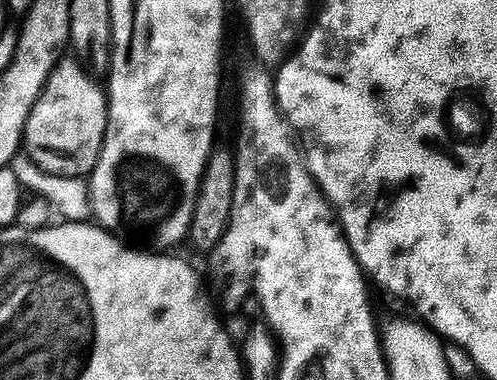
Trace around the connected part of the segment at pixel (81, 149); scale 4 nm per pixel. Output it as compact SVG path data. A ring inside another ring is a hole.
M58 59L53 69L51 69L45 84L42 87L41 93L38 94L37 101L34 102L32 110L30 110L29 117L26 120L24 137L23 137L23 148L27 153L28 157L34 161L45 172L50 172L51 175L69 176L69 177L80 177L85 178L92 173L94 166L97 164L97 159L101 153L101 144L105 141L105 125L107 123L107 96L101 88L92 80L91 77L85 73L85 68L77 60L63 60Z

